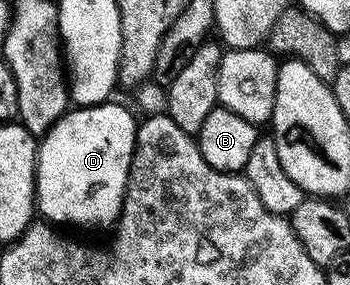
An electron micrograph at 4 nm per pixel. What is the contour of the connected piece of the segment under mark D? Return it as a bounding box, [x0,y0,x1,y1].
[36,102,138,228]

